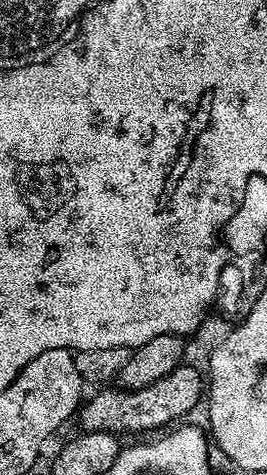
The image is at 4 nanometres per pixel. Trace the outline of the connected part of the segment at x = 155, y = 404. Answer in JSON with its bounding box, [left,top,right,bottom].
[79,364,203,436]

